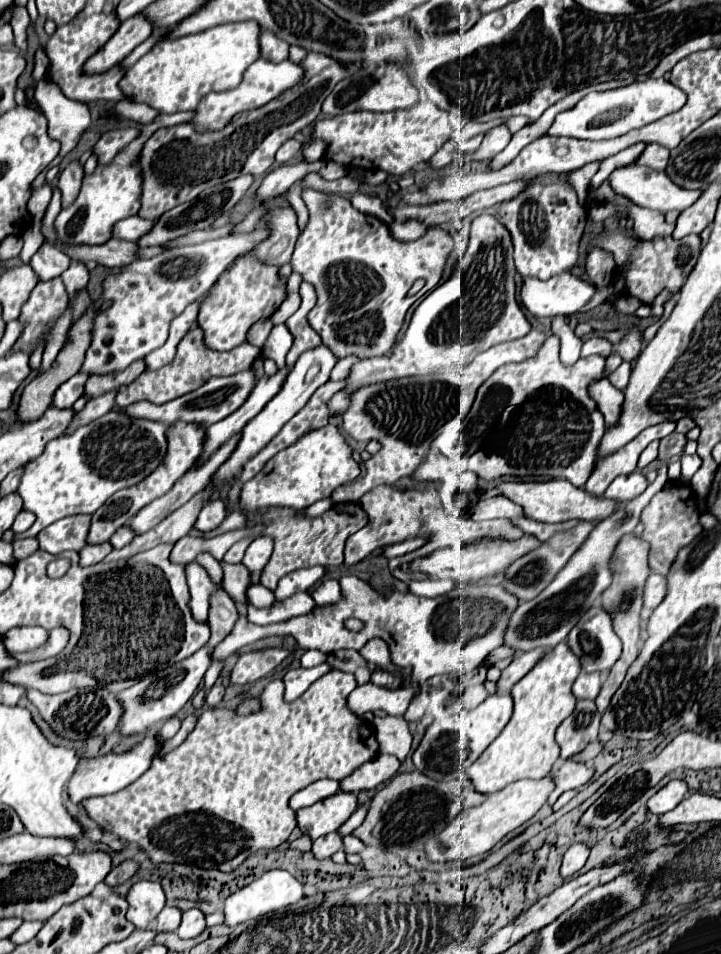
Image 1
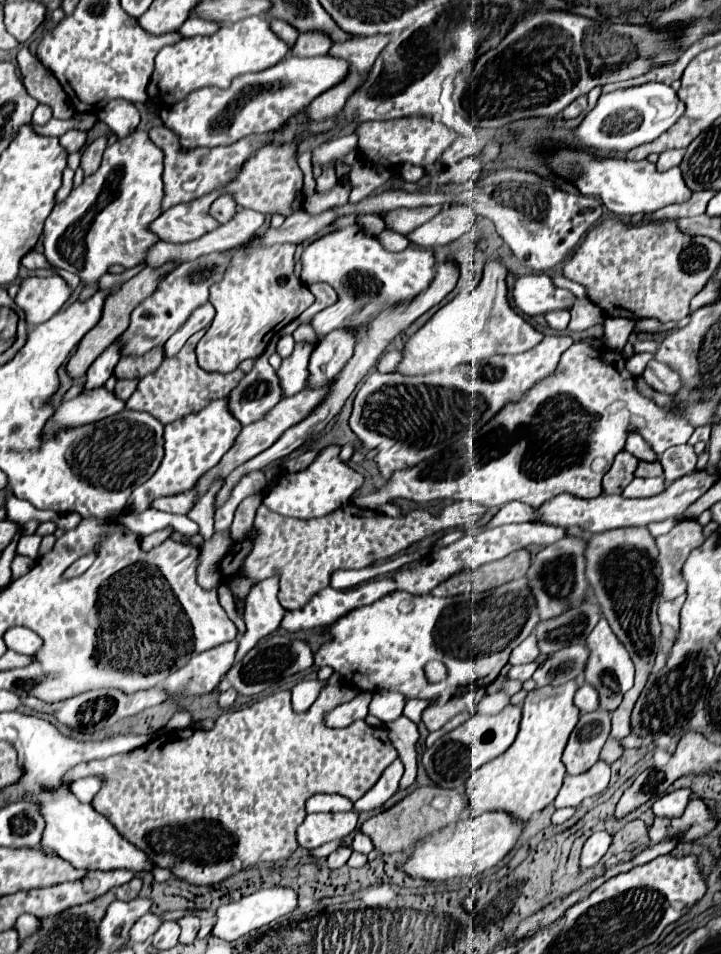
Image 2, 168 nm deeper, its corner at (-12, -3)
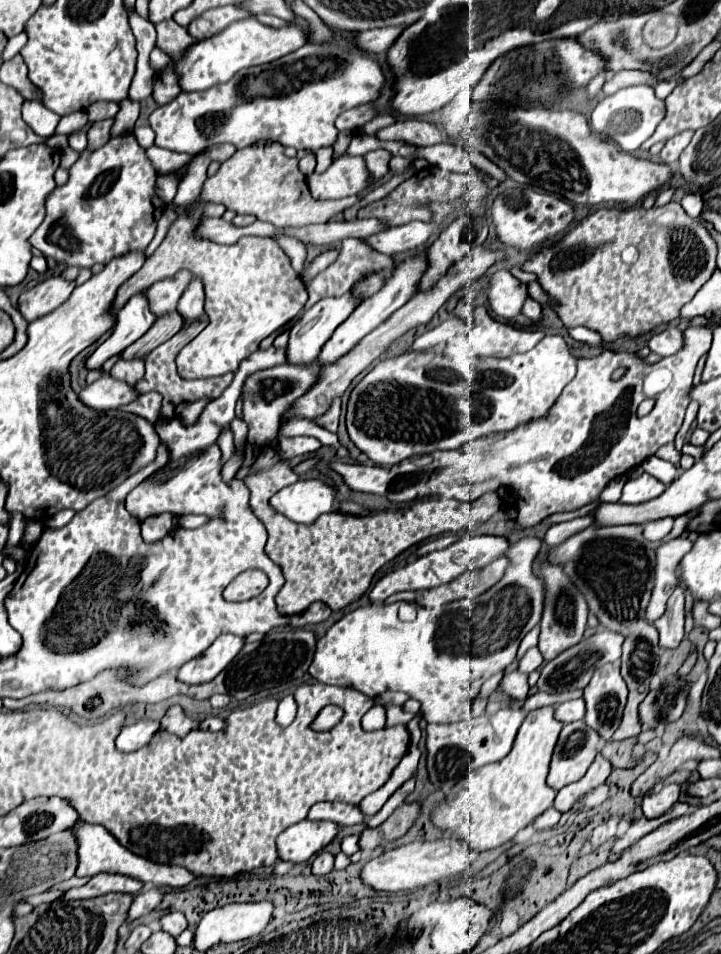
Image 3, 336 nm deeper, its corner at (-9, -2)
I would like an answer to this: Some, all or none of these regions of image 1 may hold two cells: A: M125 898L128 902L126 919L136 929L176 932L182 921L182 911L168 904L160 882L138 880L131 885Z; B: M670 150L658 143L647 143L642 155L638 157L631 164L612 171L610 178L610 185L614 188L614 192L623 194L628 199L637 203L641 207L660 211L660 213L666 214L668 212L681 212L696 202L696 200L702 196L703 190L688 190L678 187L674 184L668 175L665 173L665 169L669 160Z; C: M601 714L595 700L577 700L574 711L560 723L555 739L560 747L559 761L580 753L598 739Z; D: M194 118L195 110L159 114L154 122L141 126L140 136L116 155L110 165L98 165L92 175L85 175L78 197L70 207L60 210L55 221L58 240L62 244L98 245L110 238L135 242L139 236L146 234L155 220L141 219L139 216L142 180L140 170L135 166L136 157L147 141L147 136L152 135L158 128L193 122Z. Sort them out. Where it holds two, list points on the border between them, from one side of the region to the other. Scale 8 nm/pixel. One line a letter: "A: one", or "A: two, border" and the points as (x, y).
A: two, border (168, 904), (159, 911), (154, 919), (155, 929)
B: two, border (630, 164), (644, 165), (653, 170), (664, 171)
C: one
D: two, border (138, 214), (121, 218), (111, 228), (111, 237)

